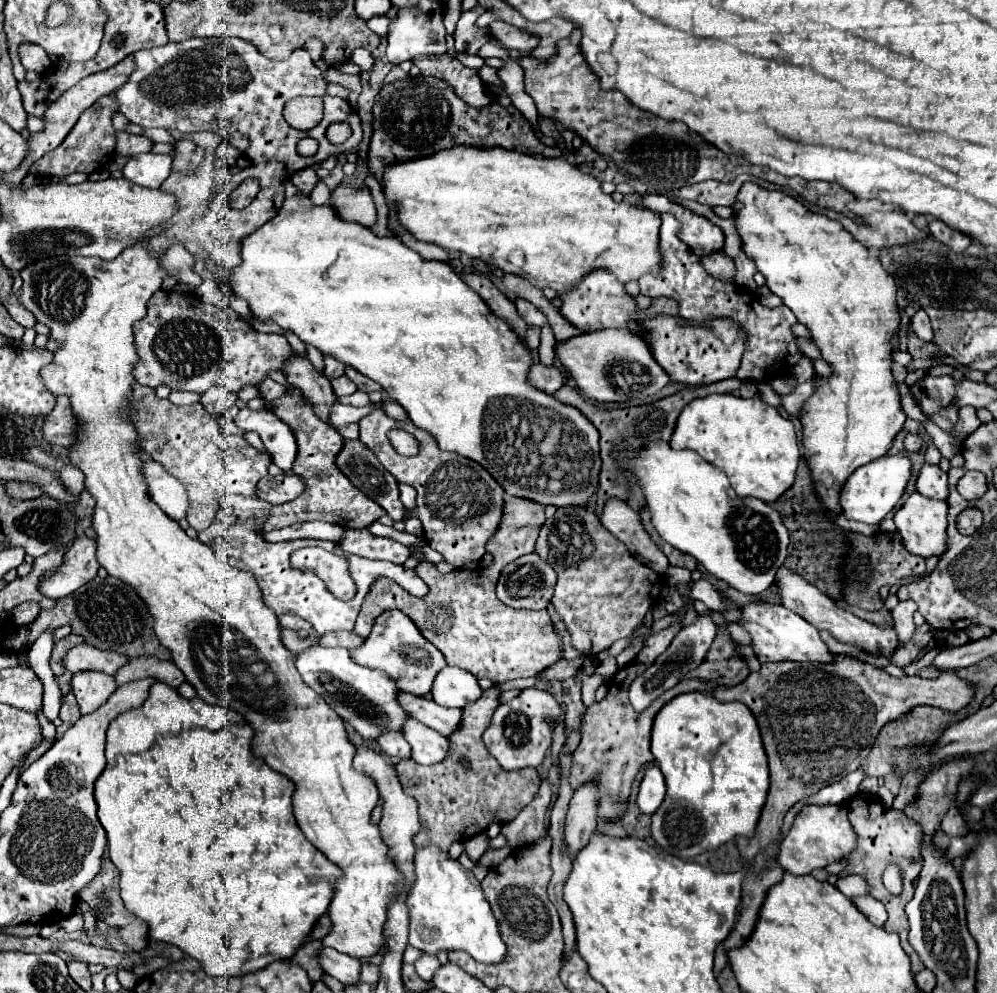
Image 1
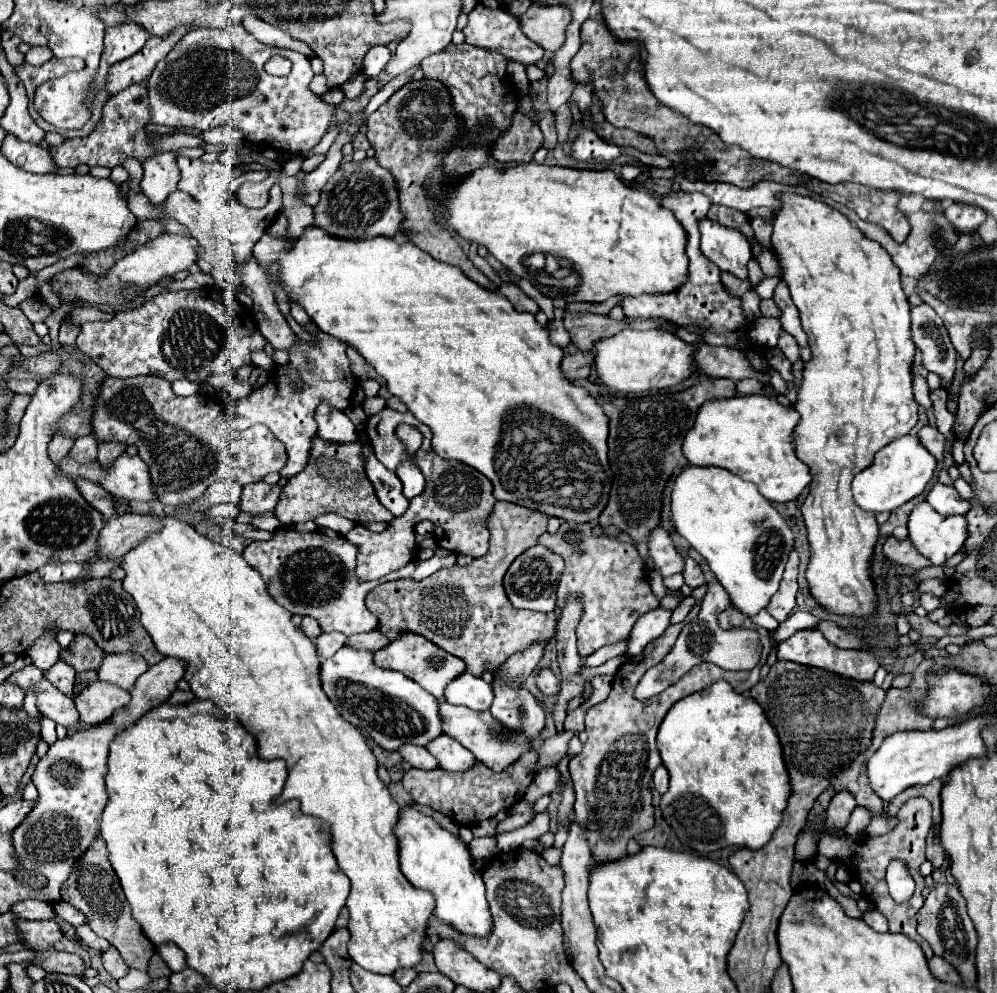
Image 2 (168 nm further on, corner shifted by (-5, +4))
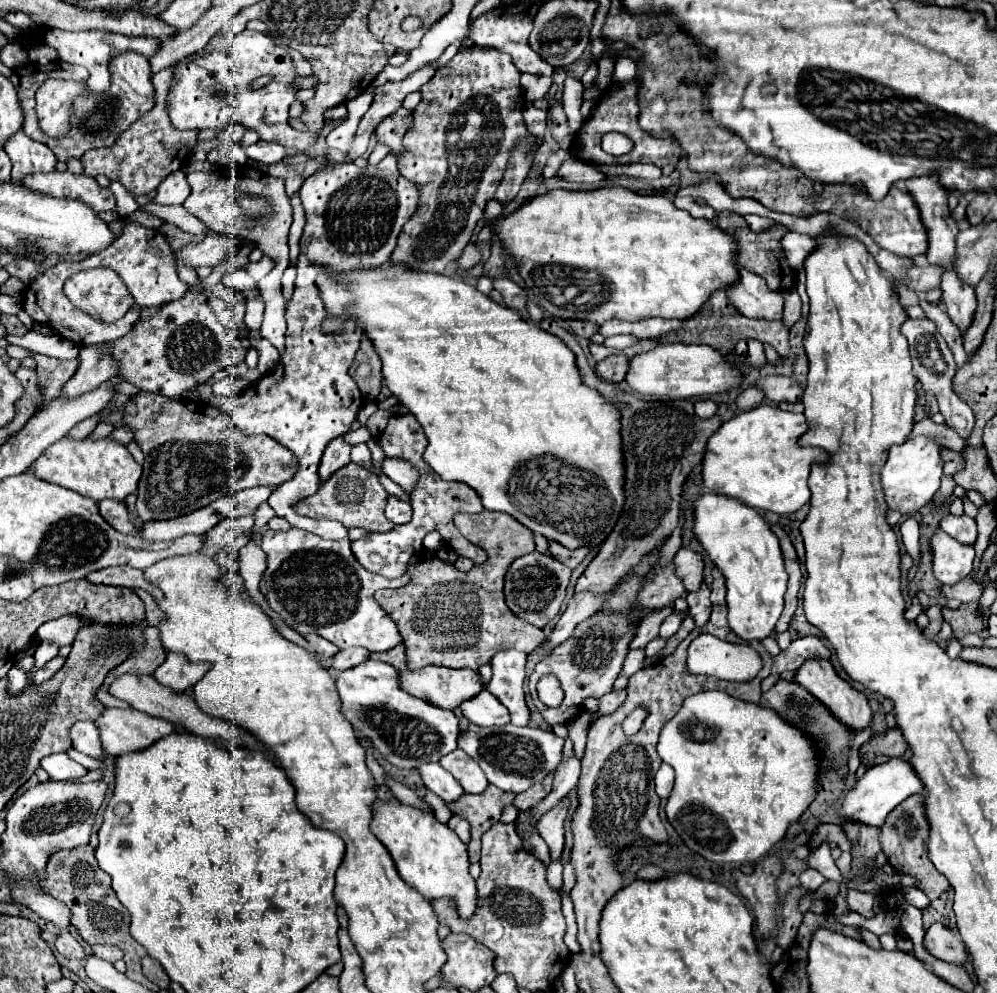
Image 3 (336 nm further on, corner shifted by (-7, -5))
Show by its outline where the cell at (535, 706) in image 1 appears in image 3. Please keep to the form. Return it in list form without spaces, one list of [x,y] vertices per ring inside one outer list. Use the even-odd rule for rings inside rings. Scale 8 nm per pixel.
[[[499,651],[491,661],[493,677],[487,689],[509,709],[513,725],[529,725],[531,721],[523,691],[525,661],[527,655],[521,651]]]

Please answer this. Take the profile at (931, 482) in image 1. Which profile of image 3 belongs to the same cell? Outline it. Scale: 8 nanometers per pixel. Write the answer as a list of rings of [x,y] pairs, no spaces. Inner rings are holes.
[[[947,513],[947,515],[941,519],[939,527],[941,527],[945,533],[949,533],[951,537],[955,537],[957,541],[961,541],[961,543],[973,543],[975,537],[977,537],[977,523],[975,523],[975,519],[971,519],[971,517],[967,517],[967,515],[957,517],[957,515],[953,515],[953,513]]]

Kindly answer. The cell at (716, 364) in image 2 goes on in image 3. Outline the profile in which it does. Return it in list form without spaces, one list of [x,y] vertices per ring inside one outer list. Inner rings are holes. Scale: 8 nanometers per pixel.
[[[769,375],[769,377],[759,377],[755,381],[755,387],[765,393],[765,397],[773,403],[781,401],[799,401],[803,395],[803,387],[799,387],[793,379],[781,377],[781,375]]]

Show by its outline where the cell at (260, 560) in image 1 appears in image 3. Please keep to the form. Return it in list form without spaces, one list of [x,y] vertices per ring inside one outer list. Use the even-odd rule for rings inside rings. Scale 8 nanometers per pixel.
[[[289,529],[289,531],[267,531],[263,535],[261,549],[267,555],[267,569],[263,573],[263,579],[259,583],[259,591],[265,595],[267,603],[273,611],[281,615],[281,619],[293,627],[297,633],[317,633],[325,637],[327,641],[335,643],[339,649],[359,645],[367,651],[385,651],[393,645],[401,643],[401,635],[397,631],[397,625],[393,619],[385,615],[385,611],[375,603],[373,593],[377,589],[397,589],[405,587],[409,583],[409,575],[403,575],[399,579],[383,579],[369,571],[365,571],[355,555],[349,549],[349,539],[345,541],[325,541],[313,533],[301,531],[301,529]]]

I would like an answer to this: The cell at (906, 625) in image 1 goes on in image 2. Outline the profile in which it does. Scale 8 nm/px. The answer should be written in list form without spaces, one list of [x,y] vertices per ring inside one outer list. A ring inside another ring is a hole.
[[[921,594],[919,604],[921,604],[927,612],[931,612],[931,610],[935,610],[935,608],[943,606],[943,600],[941,600],[941,598],[937,598],[937,596],[933,596],[933,594]]]

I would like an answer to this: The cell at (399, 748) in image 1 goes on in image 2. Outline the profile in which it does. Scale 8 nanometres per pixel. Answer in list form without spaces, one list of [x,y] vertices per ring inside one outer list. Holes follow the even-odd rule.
[[[405,744],[405,746],[399,748],[399,752],[413,768],[421,768],[421,770],[435,770],[435,768],[439,768],[439,762],[435,760],[435,756],[431,756],[431,752],[427,752],[427,748]]]

